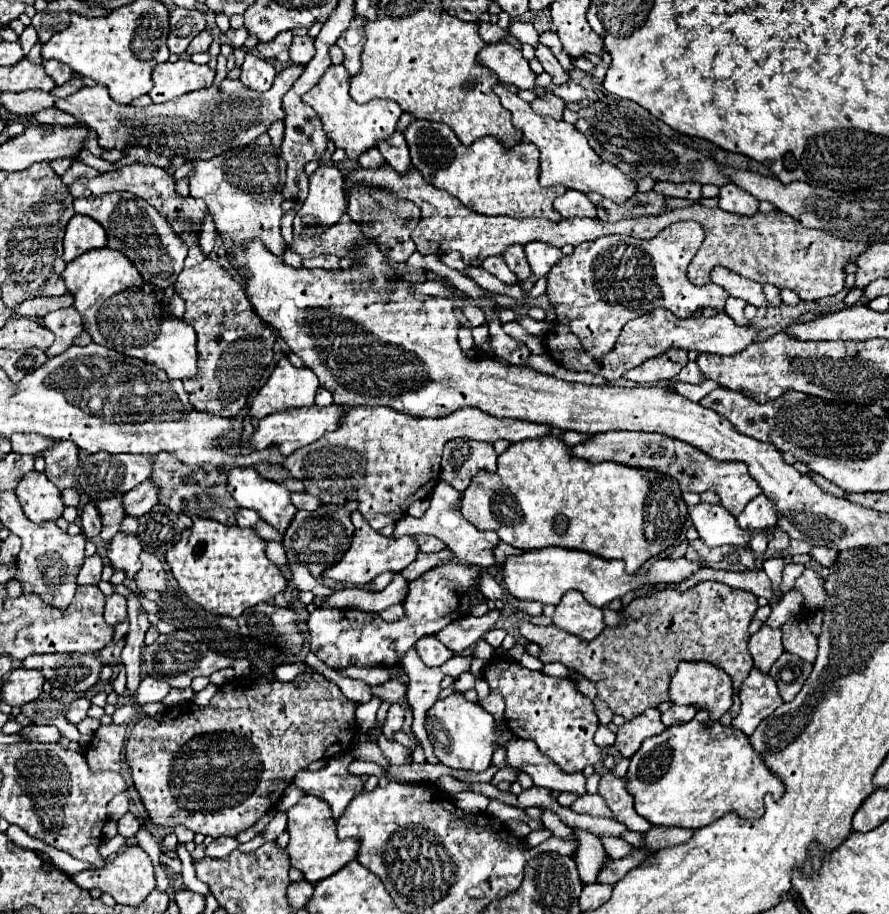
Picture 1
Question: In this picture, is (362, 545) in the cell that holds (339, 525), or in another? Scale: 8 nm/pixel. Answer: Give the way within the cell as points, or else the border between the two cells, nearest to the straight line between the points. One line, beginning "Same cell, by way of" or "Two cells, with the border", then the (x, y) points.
Two cells, with the border (322, 576), (325, 570), (340, 562), (345, 552), (350, 548), (354, 534), (351, 514), (358, 511)

